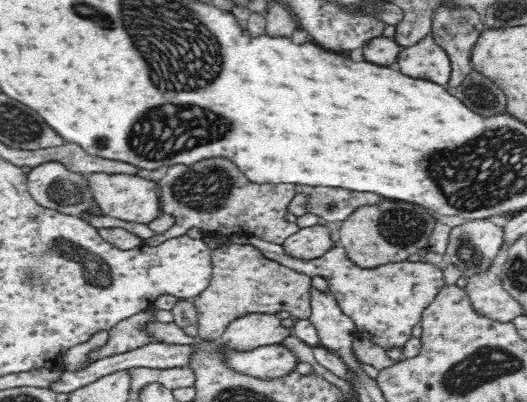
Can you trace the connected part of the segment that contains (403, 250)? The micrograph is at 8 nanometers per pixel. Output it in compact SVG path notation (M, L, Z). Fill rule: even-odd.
M381 199L377 204L359 205L338 229L340 243L347 249L348 258L362 268L406 261L420 249L428 249L436 227L432 212L416 203Z

